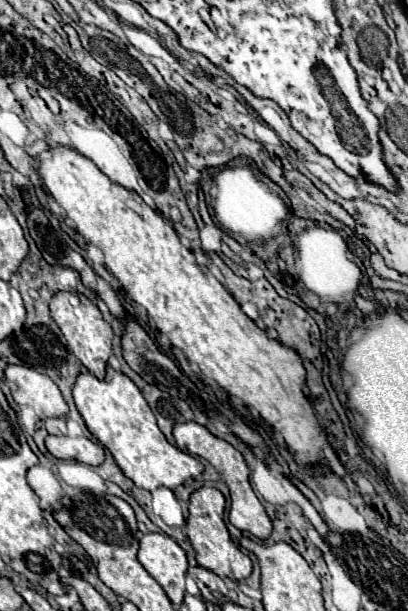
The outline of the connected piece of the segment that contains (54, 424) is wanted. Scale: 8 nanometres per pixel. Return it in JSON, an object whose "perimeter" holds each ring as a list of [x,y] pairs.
{"perimeter":[[[46,418],[44,420],[44,428],[48,430],[48,434],[66,434],[66,420],[64,418]]]}

